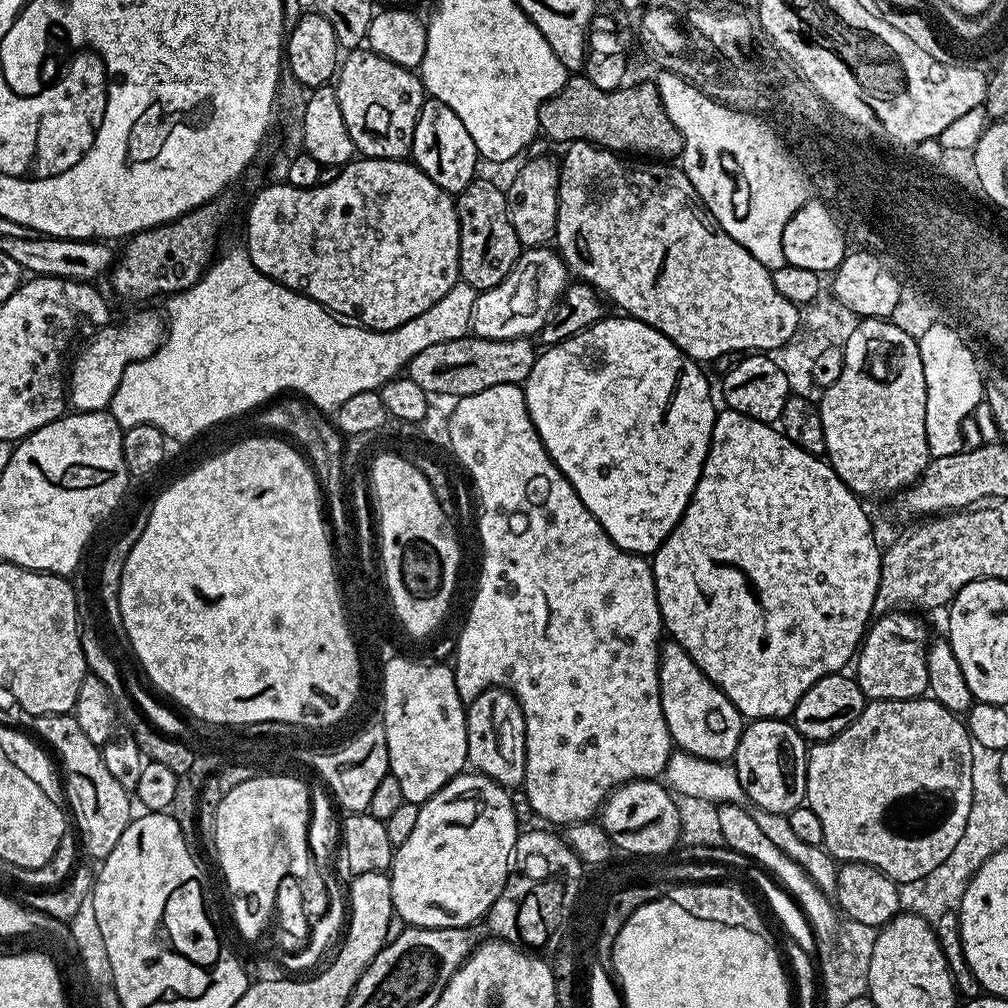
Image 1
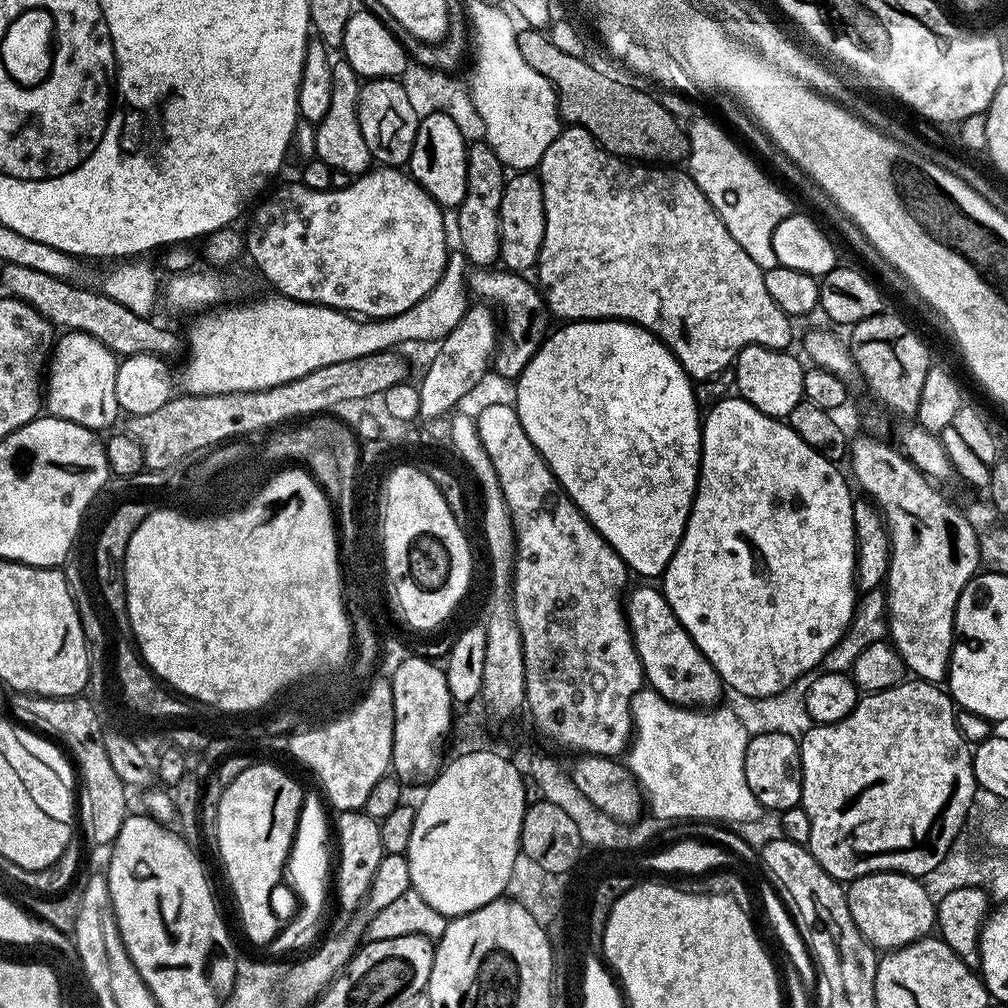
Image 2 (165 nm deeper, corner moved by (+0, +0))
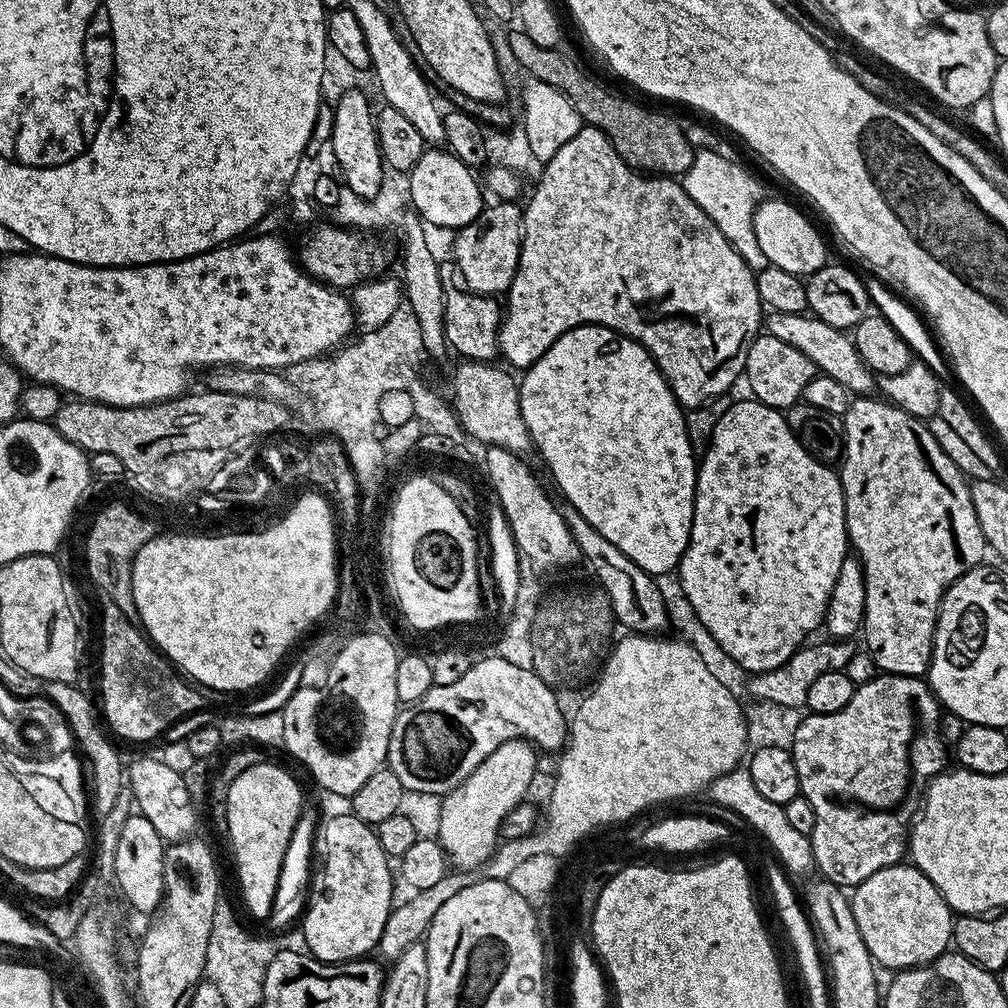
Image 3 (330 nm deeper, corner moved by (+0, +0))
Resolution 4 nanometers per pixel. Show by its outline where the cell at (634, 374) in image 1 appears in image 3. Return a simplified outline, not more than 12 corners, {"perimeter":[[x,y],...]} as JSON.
{"perimeter":[[600,324],[518,384],[563,499],[653,577],[698,460],[651,354]]}

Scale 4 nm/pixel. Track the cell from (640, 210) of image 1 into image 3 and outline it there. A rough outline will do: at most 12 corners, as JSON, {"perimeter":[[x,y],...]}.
{"perimeter":[[602,130],[523,205],[500,351],[641,344],[681,408],[762,332],[756,272]]}

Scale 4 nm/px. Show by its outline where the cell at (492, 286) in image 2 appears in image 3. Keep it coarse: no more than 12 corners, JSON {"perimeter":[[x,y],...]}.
{"perimeter":[[441,263],[445,338],[468,362],[495,361],[501,301]]}

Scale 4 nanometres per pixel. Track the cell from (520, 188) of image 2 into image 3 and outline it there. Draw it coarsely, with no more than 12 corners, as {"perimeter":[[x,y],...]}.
{"perimeter":[[489,203],[456,233],[464,287],[507,293],[518,270],[524,213]]}

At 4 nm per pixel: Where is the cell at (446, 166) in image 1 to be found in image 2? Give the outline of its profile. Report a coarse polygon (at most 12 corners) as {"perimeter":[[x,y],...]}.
{"perimeter":[[448,114],[419,117],[406,168],[441,208],[466,194],[468,144]]}

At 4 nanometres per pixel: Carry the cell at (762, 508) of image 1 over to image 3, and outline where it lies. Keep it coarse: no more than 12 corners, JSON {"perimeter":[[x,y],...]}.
{"perimeter":[[755,398],[696,473],[678,575],[745,673],[824,622],[844,487]]}

